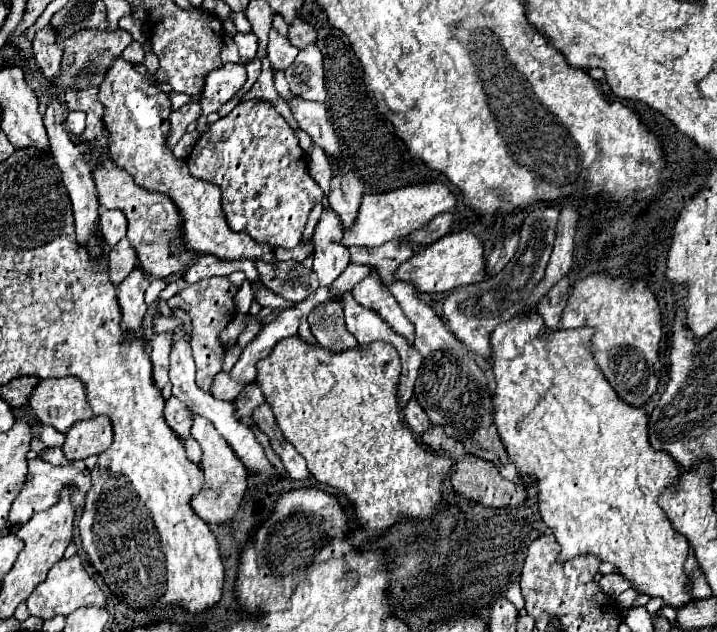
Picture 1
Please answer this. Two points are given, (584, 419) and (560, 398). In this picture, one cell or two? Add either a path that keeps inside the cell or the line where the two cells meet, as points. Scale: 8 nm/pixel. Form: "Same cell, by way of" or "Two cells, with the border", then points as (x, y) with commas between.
Same cell, by way of (575, 406)

